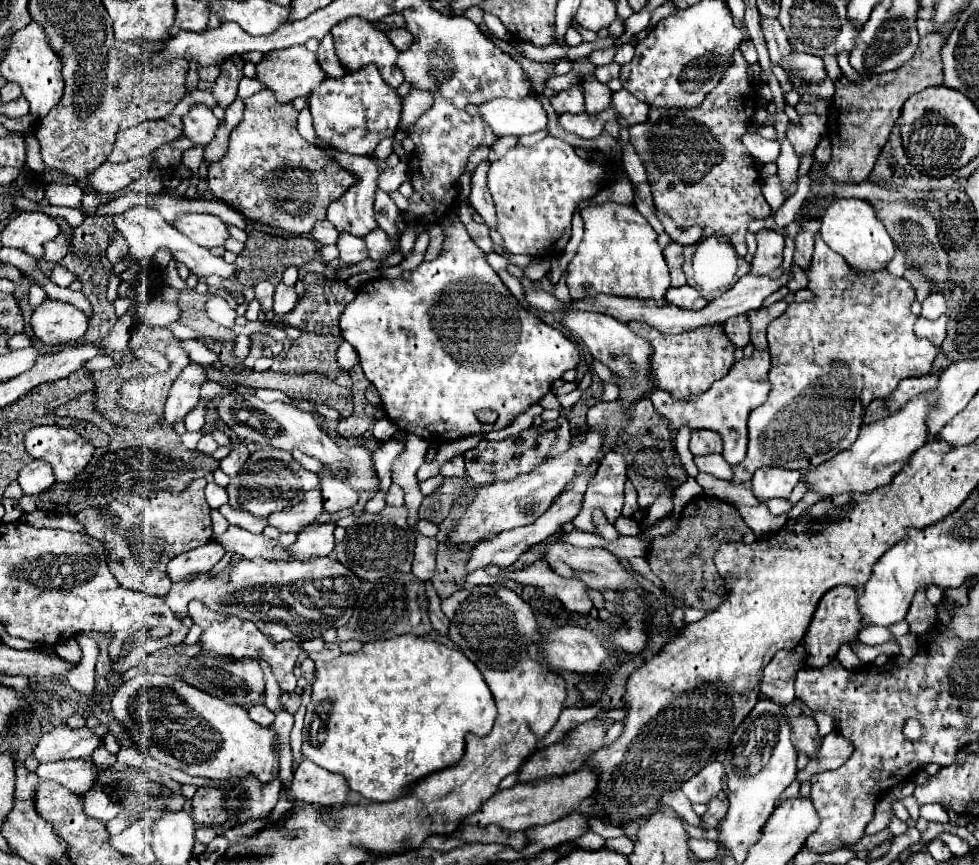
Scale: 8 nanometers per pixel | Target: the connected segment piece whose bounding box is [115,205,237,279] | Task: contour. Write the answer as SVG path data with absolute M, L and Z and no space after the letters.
M135 205L135 207L127 209L127 211L121 213L121 215L115 215L115 225L117 225L117 229L123 233L125 241L129 243L129 251L131 251L137 259L141 259L141 257L149 259L149 257L153 257L153 255L163 247L163 249L167 249L167 251L173 255L173 259L185 263L185 265L191 269L191 273L197 275L197 277L219 275L219 277L223 277L223 279L229 279L229 277L233 277L233 275L237 273L235 263L227 263L223 257L213 255L209 249L195 245L189 237L183 237L183 233L179 233L177 229L173 229L157 211L149 209L147 205Z

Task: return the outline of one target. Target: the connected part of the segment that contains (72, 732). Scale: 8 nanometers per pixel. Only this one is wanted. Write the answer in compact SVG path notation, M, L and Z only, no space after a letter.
M63 725L51 733L45 733L39 745L31 751L31 755L39 763L49 763L57 759L85 759L101 743L103 739L95 737L87 727L71 729Z

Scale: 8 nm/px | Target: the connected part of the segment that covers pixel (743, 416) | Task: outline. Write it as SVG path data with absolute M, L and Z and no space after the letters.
M757 353L749 361L737 361L727 377L715 381L711 389L699 397L691 399L675 399L667 391L653 391L651 401L655 409L671 421L673 435L681 425L689 425L691 429L713 429L723 437L723 455L733 457L727 461L741 461L747 451L747 417L749 413L757 407L763 405L769 393L769 381L767 381L767 371L769 371L769 353Z

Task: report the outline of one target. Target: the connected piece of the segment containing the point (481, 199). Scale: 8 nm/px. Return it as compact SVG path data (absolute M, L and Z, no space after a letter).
M483 161L475 167L473 177L471 177L469 203L477 209L477 213L485 219L489 227L495 227L495 205L487 189L487 169L489 169L489 161Z

